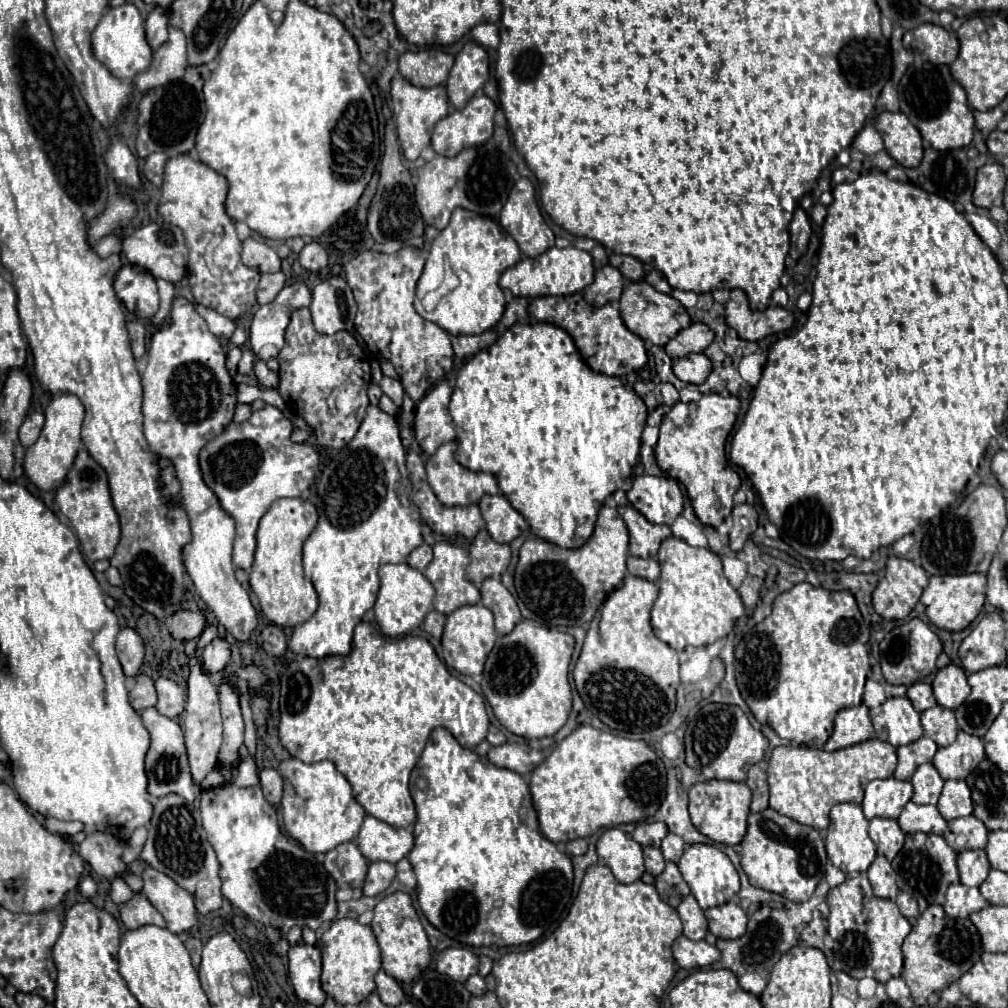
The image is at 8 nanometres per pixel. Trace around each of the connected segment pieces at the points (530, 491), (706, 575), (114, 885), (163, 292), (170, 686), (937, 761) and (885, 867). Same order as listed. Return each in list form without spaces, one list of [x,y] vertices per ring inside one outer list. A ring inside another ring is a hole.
[[[537,322],[537,324],[513,324],[493,346],[477,352],[457,374],[457,382],[451,394],[451,402],[449,402],[449,414],[455,422],[455,430],[457,430],[457,462],[469,470],[481,470],[481,472],[489,472],[495,476],[501,494],[509,500],[509,504],[513,504],[513,508],[517,508],[517,512],[521,512],[521,516],[525,516],[527,524],[531,526],[531,532],[547,542],[553,542],[561,548],[581,548],[589,536],[593,534],[595,528],[595,520],[597,520],[597,512],[601,508],[601,504],[605,502],[607,496],[611,496],[617,488],[623,486],[623,478],[631,474],[637,456],[639,456],[639,446],[641,446],[641,432],[645,428],[645,420],[647,420],[647,408],[643,404],[643,400],[633,392],[627,390],[619,378],[613,376],[605,376],[605,374],[597,374],[593,372],[579,356],[571,336],[553,326],[553,324],[545,324],[545,322]]]
[[[665,538],[657,554],[661,566],[659,596],[651,610],[651,626],[659,640],[675,650],[685,646],[705,646],[727,636],[735,620],[745,614],[745,606],[737,590],[723,576],[717,554],[707,548],[693,548],[679,538]]]
[[[115,878],[113,882],[111,882],[111,898],[113,898],[113,902],[115,904],[123,904],[123,902],[127,902],[131,896],[133,896],[133,892],[131,892],[131,888],[125,884],[125,880],[123,878]]]
[[[157,280],[157,286],[159,286],[159,296],[161,296],[161,308],[159,312],[153,316],[151,324],[153,326],[159,326],[163,324],[163,320],[169,316],[169,310],[171,310],[171,302],[175,298],[175,288],[171,282],[165,282],[165,280]]]
[[[161,676],[155,680],[155,688],[157,688],[157,706],[155,708],[167,718],[179,718],[183,712],[183,704],[185,704],[185,694],[183,694],[181,686],[175,680]]]
[[[959,730],[957,740],[951,746],[937,750],[933,764],[943,780],[949,780],[949,778],[963,780],[973,768],[977,768],[977,764],[983,758],[985,758],[983,742],[977,736],[971,736]]]
[[[877,856],[873,860],[873,864],[867,870],[869,882],[873,886],[873,894],[877,898],[889,898],[895,900],[897,898],[897,884],[895,884],[895,872],[891,868],[891,864],[885,860],[885,856]]]

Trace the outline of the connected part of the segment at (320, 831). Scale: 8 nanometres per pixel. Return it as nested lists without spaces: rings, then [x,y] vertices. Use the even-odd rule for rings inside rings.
[[[287,758],[279,762],[278,771],[297,794],[297,797],[282,797],[280,802],[285,831],[307,852],[329,852],[335,846],[357,838],[365,818],[365,810],[355,802],[349,782],[335,768],[333,762],[323,760],[315,764],[303,764],[297,758]],[[297,798],[298,803],[294,803]]]

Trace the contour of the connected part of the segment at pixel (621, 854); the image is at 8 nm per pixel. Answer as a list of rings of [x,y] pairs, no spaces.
[[[619,827],[605,830],[597,842],[597,854],[621,884],[639,880],[645,872],[641,846]]]

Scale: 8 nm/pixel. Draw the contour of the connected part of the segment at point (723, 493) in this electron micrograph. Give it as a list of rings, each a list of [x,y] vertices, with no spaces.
[[[703,394],[699,404],[677,402],[663,418],[655,458],[659,468],[681,482],[701,524],[717,528],[733,508],[733,496],[739,488],[739,474],[729,468],[725,442],[739,412],[739,400],[731,394]]]

